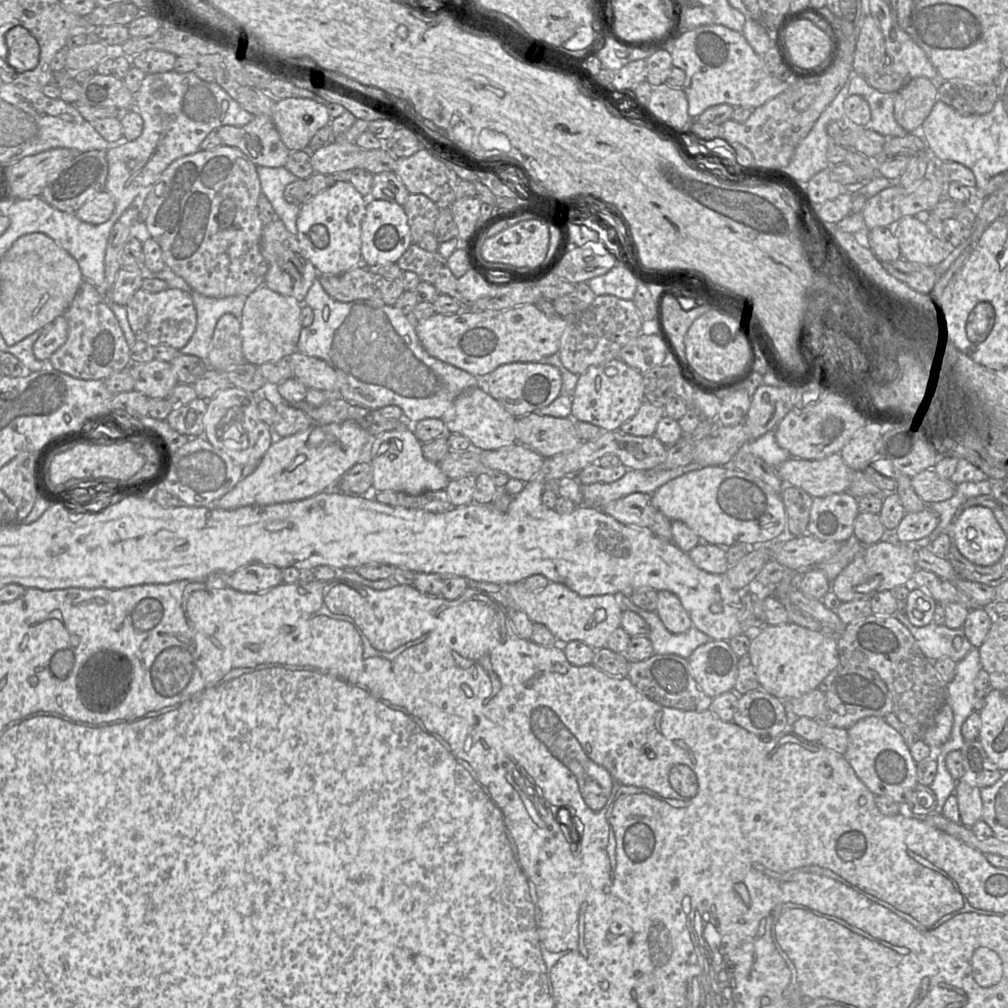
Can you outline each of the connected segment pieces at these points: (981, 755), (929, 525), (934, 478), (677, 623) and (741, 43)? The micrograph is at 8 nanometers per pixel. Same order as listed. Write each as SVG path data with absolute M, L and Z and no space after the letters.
M978 739L965 741L962 749L964 779L972 786L985 788L994 785L1003 772L989 759Z
M929 506L920 512L906 512L896 528L896 540L909 543L929 535L939 524L939 516Z
M934 469L918 473L911 478L911 484L926 505L950 499L956 489L956 485L950 479L939 476Z
M657 591L656 613L666 629L672 634L684 633L693 626L681 601L670 591Z
M704 25L680 31L672 46L666 50L671 54L672 67L685 72L682 89L692 120L696 120L707 108L718 104L757 108L789 86L789 81L780 81L766 70L761 56L753 50L741 32L722 25Z

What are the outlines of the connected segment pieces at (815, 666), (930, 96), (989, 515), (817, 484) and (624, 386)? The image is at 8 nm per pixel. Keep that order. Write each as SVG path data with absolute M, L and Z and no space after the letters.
M787 622L781 625L764 625L751 635L748 650L759 688L782 701L799 698L816 689L833 671L840 667L837 641L819 630Z
M923 76L911 78L895 93L894 118L907 133L917 133L937 100L936 82Z
M985 506L965 509L950 527L950 535L961 554L979 566L996 564L1007 543L994 512Z
M831 454L819 460L805 460L791 457L777 468L777 473L786 485L801 488L811 497L824 497L831 494L848 492L851 469L840 454Z
M619 359L591 366L579 375L572 394L571 418L593 424L605 431L616 431L633 418L645 400L643 374Z

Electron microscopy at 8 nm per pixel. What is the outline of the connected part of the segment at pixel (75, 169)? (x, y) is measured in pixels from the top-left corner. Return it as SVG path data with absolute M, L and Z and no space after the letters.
M91 150L78 153L56 173L50 175L50 183L46 185L41 197L58 210L75 213L92 196L105 190L108 175L106 152L105 150Z

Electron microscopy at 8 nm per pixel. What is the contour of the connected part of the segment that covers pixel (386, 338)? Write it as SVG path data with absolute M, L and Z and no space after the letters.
M317 269L316 273L317 278L314 280L313 284L308 290L304 301L301 302L301 305L308 305L309 307L311 307L314 314L314 320L310 326L303 327L301 329L299 340L297 343L297 351L310 357L319 358L325 361L330 367L332 367L337 374L336 392L339 393L342 399L348 401L351 404L356 404L370 410L378 410L386 406L396 405L402 409L403 414L406 417L406 421L408 420L413 424L416 424L426 418L439 418L442 419L444 424L453 420L455 417L455 399L467 389L481 386L482 380L460 368L457 368L451 364L447 364L429 355L420 343L420 340L415 331L415 322L413 321L411 316L403 314L399 309L395 308L394 306L387 305L381 300L359 299L353 302L340 302L332 299L326 293L320 283L319 277L322 275L322 273L317 271Z

